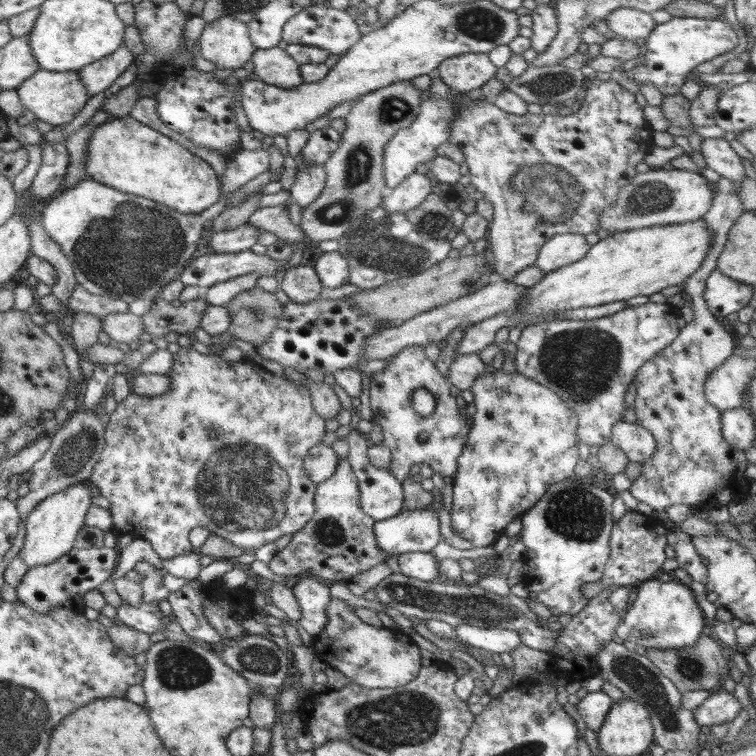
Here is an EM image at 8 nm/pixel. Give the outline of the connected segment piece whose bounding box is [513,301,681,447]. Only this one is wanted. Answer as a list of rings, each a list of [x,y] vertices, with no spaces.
[[[648,301],[640,306],[627,306],[610,316],[592,320],[562,319],[526,325],[516,343],[515,372],[554,392],[554,395],[577,415],[577,436],[592,447],[611,441],[612,426],[623,418],[628,385],[638,370],[666,349],[681,329],[678,327],[680,308],[666,303]]]

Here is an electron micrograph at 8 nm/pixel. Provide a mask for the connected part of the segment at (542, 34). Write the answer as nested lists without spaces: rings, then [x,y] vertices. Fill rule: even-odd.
[[[554,2],[537,4],[531,16],[533,21],[531,47],[541,54],[542,51],[546,51],[546,47],[550,45],[559,31]]]

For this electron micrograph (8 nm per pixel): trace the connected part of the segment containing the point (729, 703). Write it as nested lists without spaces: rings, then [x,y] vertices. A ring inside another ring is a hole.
[[[724,686],[712,690],[710,697],[693,710],[693,715],[700,726],[711,727],[734,720],[740,710],[740,701]]]

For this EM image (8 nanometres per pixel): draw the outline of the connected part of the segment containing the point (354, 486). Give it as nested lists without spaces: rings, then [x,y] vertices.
[[[339,459],[334,474],[317,485],[313,517],[283,549],[277,551],[269,568],[280,576],[312,575],[326,586],[347,582],[364,570],[384,563],[389,555],[378,548],[374,536],[375,520],[361,510],[357,478],[347,459]]]

